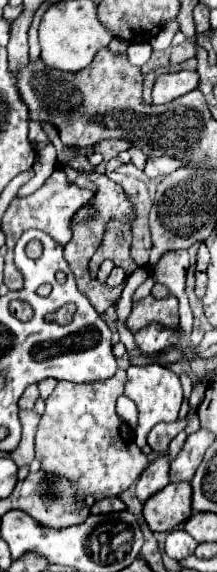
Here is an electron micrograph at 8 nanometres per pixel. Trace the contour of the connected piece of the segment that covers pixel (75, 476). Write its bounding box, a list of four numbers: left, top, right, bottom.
[35,370,149,500]

